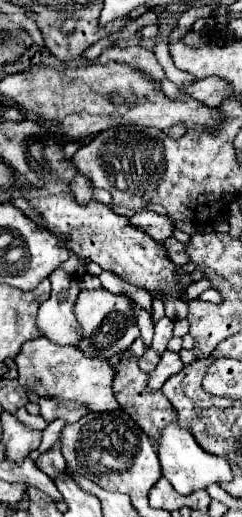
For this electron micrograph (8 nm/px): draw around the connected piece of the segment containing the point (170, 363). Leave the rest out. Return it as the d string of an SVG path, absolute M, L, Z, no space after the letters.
M165 350L165 352L161 354L161 362L159 362L157 368L149 374L149 386L151 386L153 390L161 388L161 384L165 384L165 380L167 380L169 376L173 376L175 372L179 372L183 366L185 366L185 364L181 362L181 358L179 358L177 352Z

